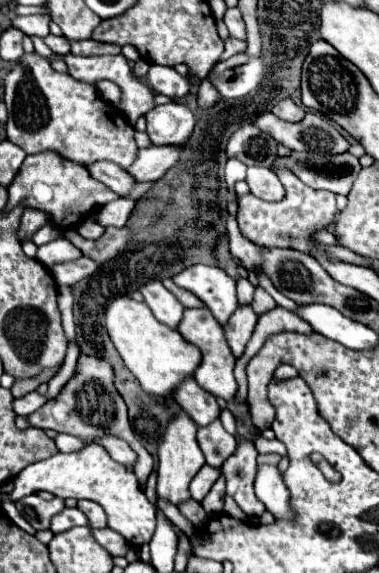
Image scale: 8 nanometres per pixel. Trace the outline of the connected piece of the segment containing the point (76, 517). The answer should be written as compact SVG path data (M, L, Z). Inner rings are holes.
M64 509L62 513L58 513L54 519L52 519L52 533L62 533L62 531L68 531L76 525L88 525L86 521L86 515L80 511L80 509Z

